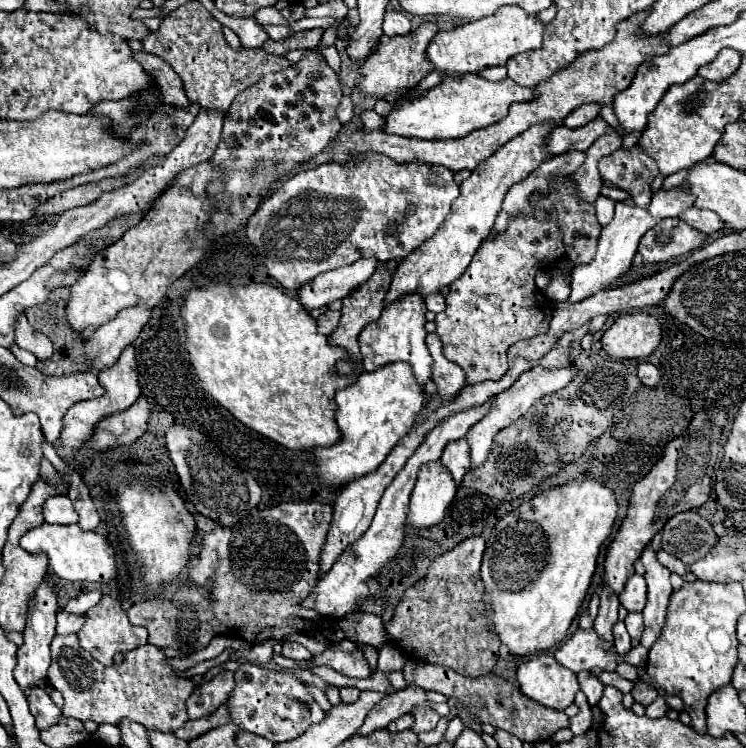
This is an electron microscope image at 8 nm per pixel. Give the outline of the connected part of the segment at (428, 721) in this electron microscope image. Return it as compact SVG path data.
M423 706L423 708L419 708L417 714L413 714L413 716L415 716L415 722L413 722L413 726L411 726L413 732L433 730L441 718L431 706Z

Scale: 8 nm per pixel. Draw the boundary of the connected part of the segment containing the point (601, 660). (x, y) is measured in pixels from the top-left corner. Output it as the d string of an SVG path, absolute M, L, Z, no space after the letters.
M577 628L573 636L565 640L555 652L555 658L561 666L575 674L591 668L613 672L617 666L617 652L613 642L605 642L593 628Z

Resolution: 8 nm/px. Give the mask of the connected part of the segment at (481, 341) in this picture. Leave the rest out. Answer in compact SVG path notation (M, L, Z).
M511 216L505 232L497 234L491 240L485 240L475 252L469 268L449 284L447 308L437 314L437 336L443 344L443 356L457 366L463 368L467 386L485 382L485 380L501 380L507 372L507 348L517 340L527 340L537 334L545 334L549 330L553 305L545 295L533 295L537 292L534 277L541 268L561 260L565 254L565 246L561 244L561 234L553 220L537 222L529 216Z

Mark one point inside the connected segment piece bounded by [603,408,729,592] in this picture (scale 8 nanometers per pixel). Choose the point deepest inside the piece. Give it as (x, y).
(680, 481)

